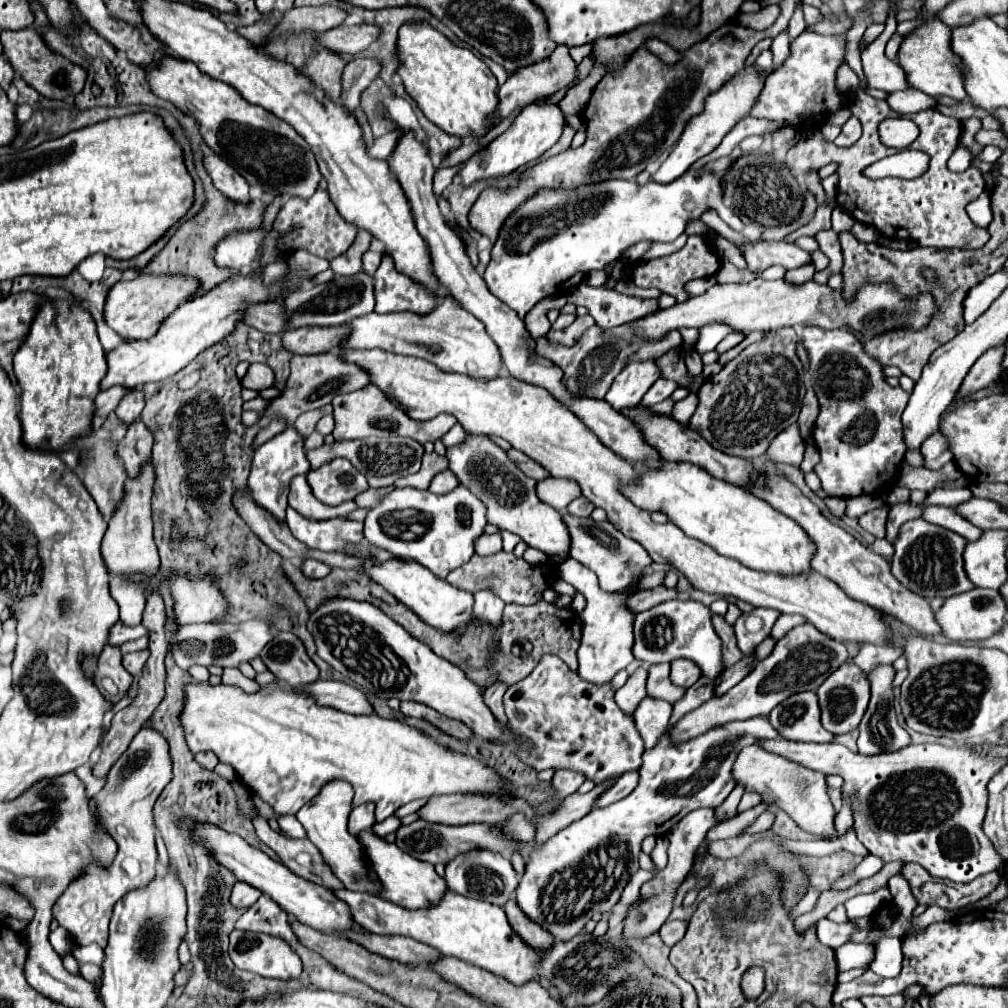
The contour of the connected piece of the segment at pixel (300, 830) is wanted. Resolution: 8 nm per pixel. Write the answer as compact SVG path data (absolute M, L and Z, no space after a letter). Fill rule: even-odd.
M282 815L278 819L280 829L291 839L304 839L306 832L295 815Z

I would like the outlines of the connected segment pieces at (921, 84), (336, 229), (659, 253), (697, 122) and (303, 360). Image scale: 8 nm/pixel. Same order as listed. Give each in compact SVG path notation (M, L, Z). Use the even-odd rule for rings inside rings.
M930 17L920 29L916 29L904 39L898 53L898 61L906 71L906 79L912 89L918 89L932 97L946 95L956 101L962 101L966 97L966 91L964 91L966 69L962 67L960 57L952 51L950 39L952 39L950 29L944 23L940 23L936 17Z
M318 189L308 201L298 199L298 197L288 199L288 203L284 205L284 209L278 213L278 217L274 221L274 229L284 233L284 241L282 241L284 249L288 249L288 251L306 249L312 255L324 257L328 261L332 261L338 255L342 255L344 251L348 251L348 247L356 239L356 227L348 225L342 217L338 217L338 211L332 205L332 201L324 189ZM288 227L296 227L296 229L292 233L288 233Z
M683 233L676 240L670 243L652 243L652 247L640 257L642 261L650 261L650 259L654 259L654 257L664 257L664 255L670 255L670 253L674 253L680 250L687 241L687 235Z
M756 63L750 67L740 69L740 73L736 73L728 85L722 85L722 89L718 89L716 93L708 95L704 101L704 111L698 113L696 117L692 117L692 121L688 121L688 125L684 127L678 143L674 145L674 149L670 151L670 155L664 159L664 163L660 165L660 169L652 175L652 179L656 183L672 183L678 177L682 177L690 165L702 157L706 157L708 153L712 153L722 139L726 137L726 133L730 133L730 129L750 113L750 109L756 105L756 97L760 97L760 89L764 89L764 81L766 81L768 73L758 67Z
M336 353L294 355L290 361L290 369L292 369L292 373L288 377L286 389L282 391L282 395L278 399L270 401L270 407L262 413L264 419L286 417L288 425L292 425L296 421L296 417L300 417L302 413L328 405L334 399L334 395L350 393L350 391L356 391L356 389L368 385L368 375L354 363L344 363Z

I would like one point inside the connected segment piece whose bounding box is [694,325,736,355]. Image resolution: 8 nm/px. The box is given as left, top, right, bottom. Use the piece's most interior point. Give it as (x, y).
(711, 335)

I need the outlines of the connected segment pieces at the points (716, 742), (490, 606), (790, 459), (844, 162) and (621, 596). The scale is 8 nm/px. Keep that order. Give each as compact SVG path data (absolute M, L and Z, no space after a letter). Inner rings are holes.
M700 677L700 681L686 689L686 695L674 703L668 729L652 749L644 751L638 785L628 797L604 809L592 809L586 817L574 821L528 853L526 871L516 889L516 903L528 919L552 933L554 939L570 941L584 929L594 913L610 913L620 901L632 873L640 869L638 855L642 841L648 835L662 837L678 819L698 807L722 805L736 785L736 781L732 781L732 761L736 761L736 753L748 745L779 736L766 717L752 717L746 721L730 721L700 737L674 743L670 737L672 727L688 709L696 709L712 697L712 683L714 681Z
M482 589L482 591L474 593L474 613L476 613L476 617L488 621L492 627L500 625L504 605L506 603L500 601L500 597L496 597L496 593L492 593L492 589Z
M792 425L784 429L768 447L768 455L774 463L790 463L790 465L800 465L804 457L806 443L800 435L798 425Z
M858 89L854 93L850 107L852 115L856 115L862 121L864 129L862 139L856 145L842 149L836 147L834 143L824 141L820 129L808 129L806 133L802 133L800 141L786 155L786 165L790 173L802 181L809 171L819 170L828 163L836 163L838 165L836 201L856 221L876 227L884 237L912 239L922 247L980 249L984 241L988 241L988 231L974 225L964 207L984 191L984 177L976 167L970 167L966 173L952 173L946 167L952 151L958 147L960 141L960 121L942 115L938 109L926 109L910 115L917 124L920 135L908 149L918 149L930 155L928 171L916 179L896 179L896 177L868 179L866 175L862 175L862 169L866 169L868 165L872 165L882 157L898 153L898 149L882 145L878 137L880 121L886 117L894 117L894 111L886 101L870 97L864 89Z
M572 557L558 567L558 573L566 583L570 583L576 591L580 591L586 597L586 607L580 613L580 617L582 617L582 643L578 649L578 661L580 661L578 675L584 681L606 683L616 675L616 671L626 669L634 661L632 625L634 625L636 613L628 607L628 599L640 591L638 585L640 585L642 577L636 577L628 587L624 587L618 593L606 593L598 587L596 575L590 569L586 569L584 565L576 563Z

